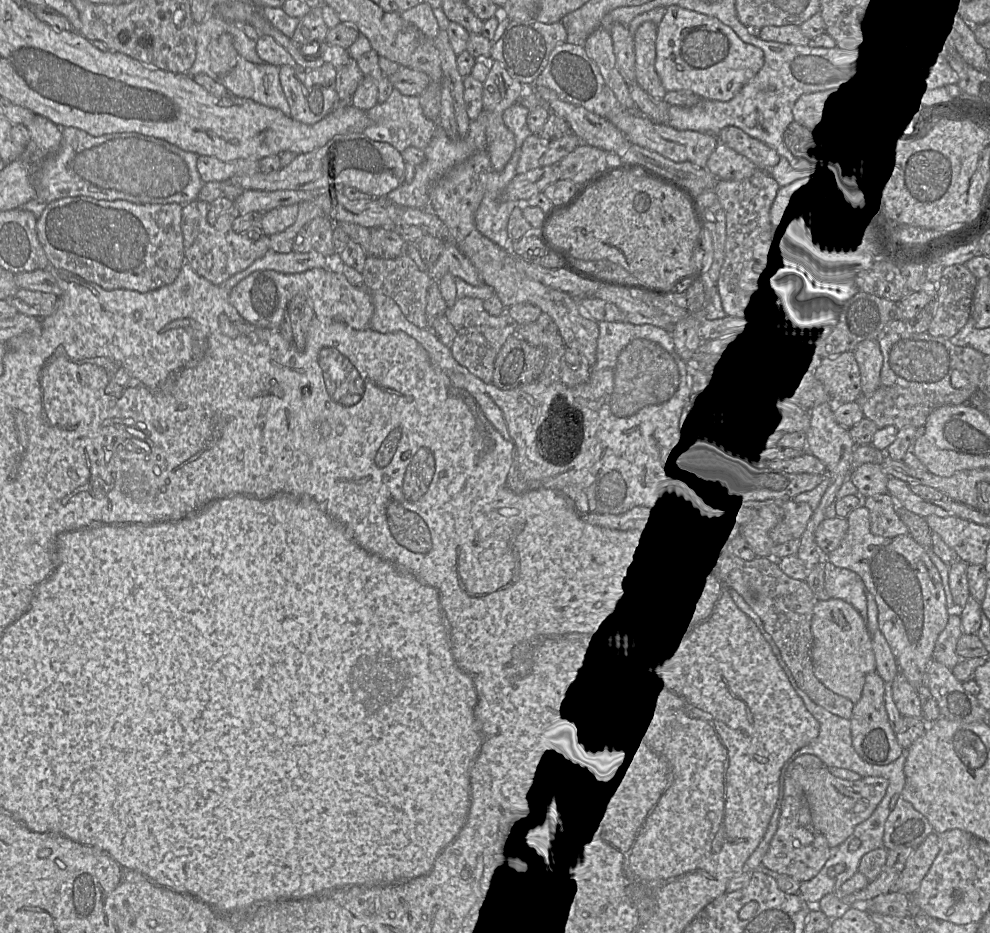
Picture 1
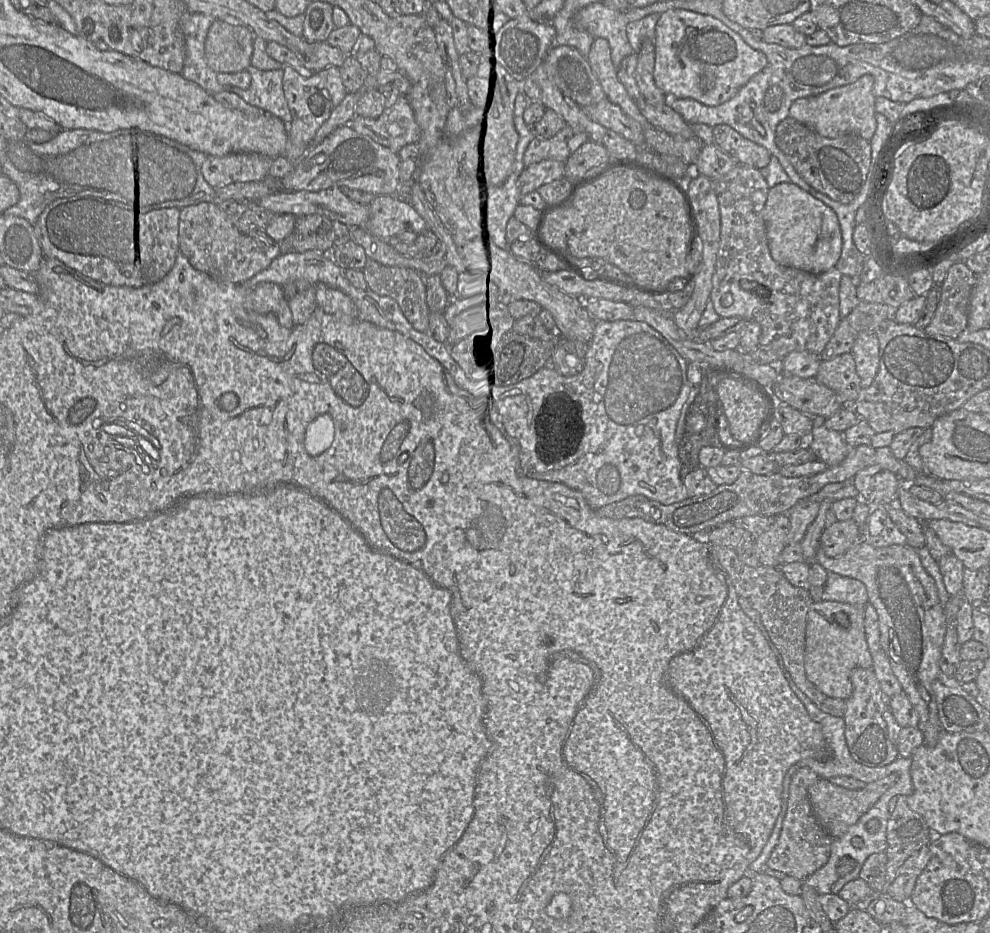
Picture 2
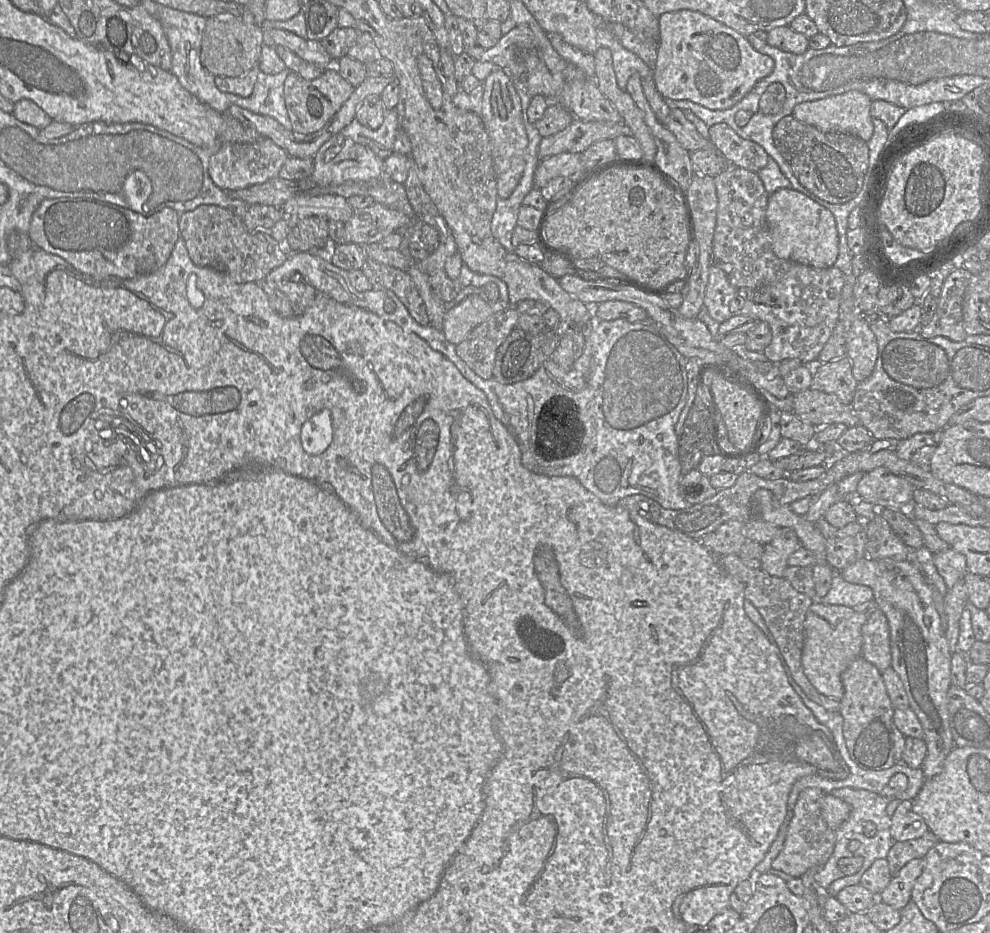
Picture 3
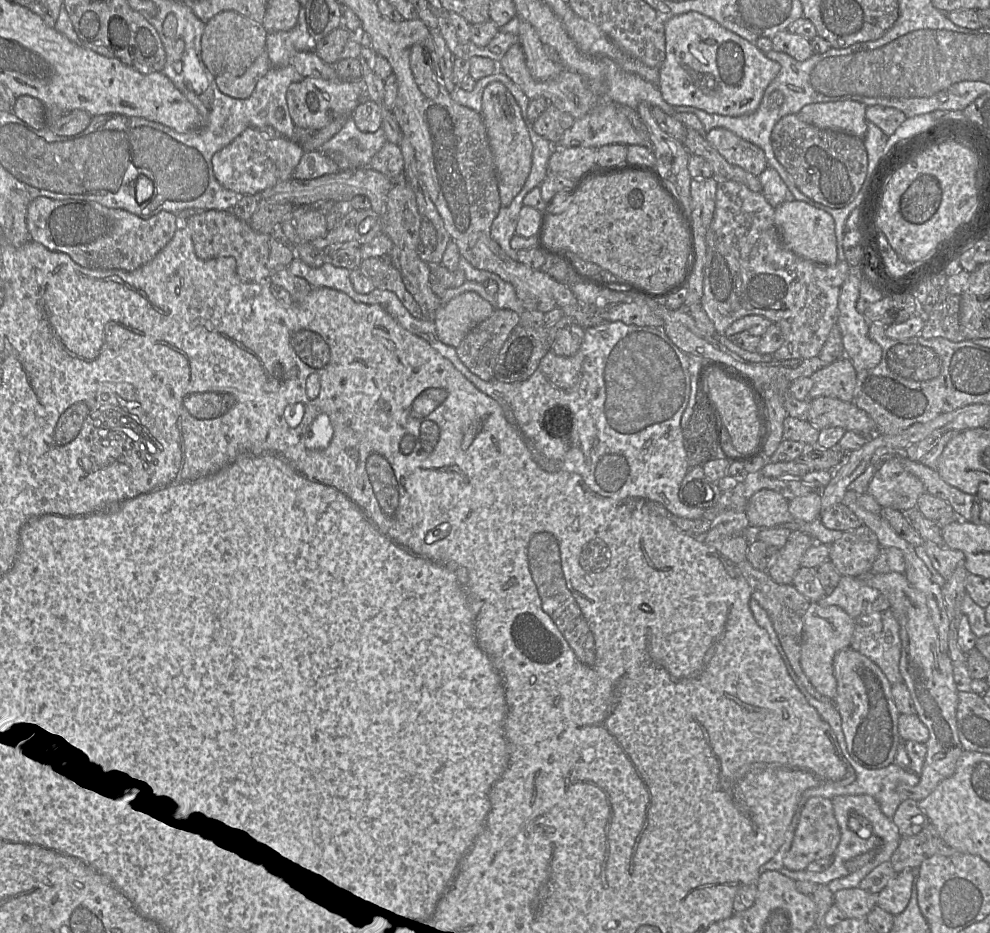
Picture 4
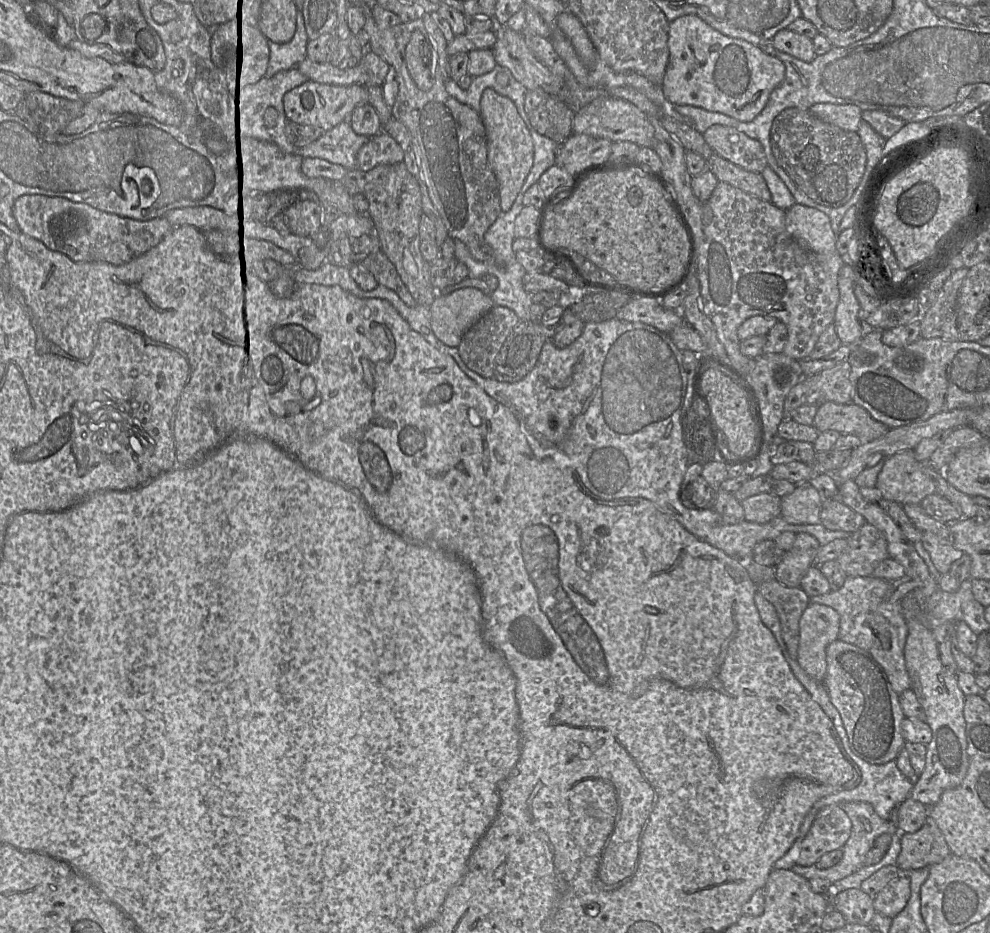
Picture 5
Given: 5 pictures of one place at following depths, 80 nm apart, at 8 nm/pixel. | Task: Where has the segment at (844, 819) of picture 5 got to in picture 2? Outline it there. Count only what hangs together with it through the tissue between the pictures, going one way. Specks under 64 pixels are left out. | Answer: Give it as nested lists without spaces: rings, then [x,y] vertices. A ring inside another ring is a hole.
[[[797,767],[789,787],[787,811],[780,836],[766,862],[767,867],[801,881],[806,880],[828,862],[833,841],[818,822],[808,797],[808,789],[819,778],[809,768]]]

